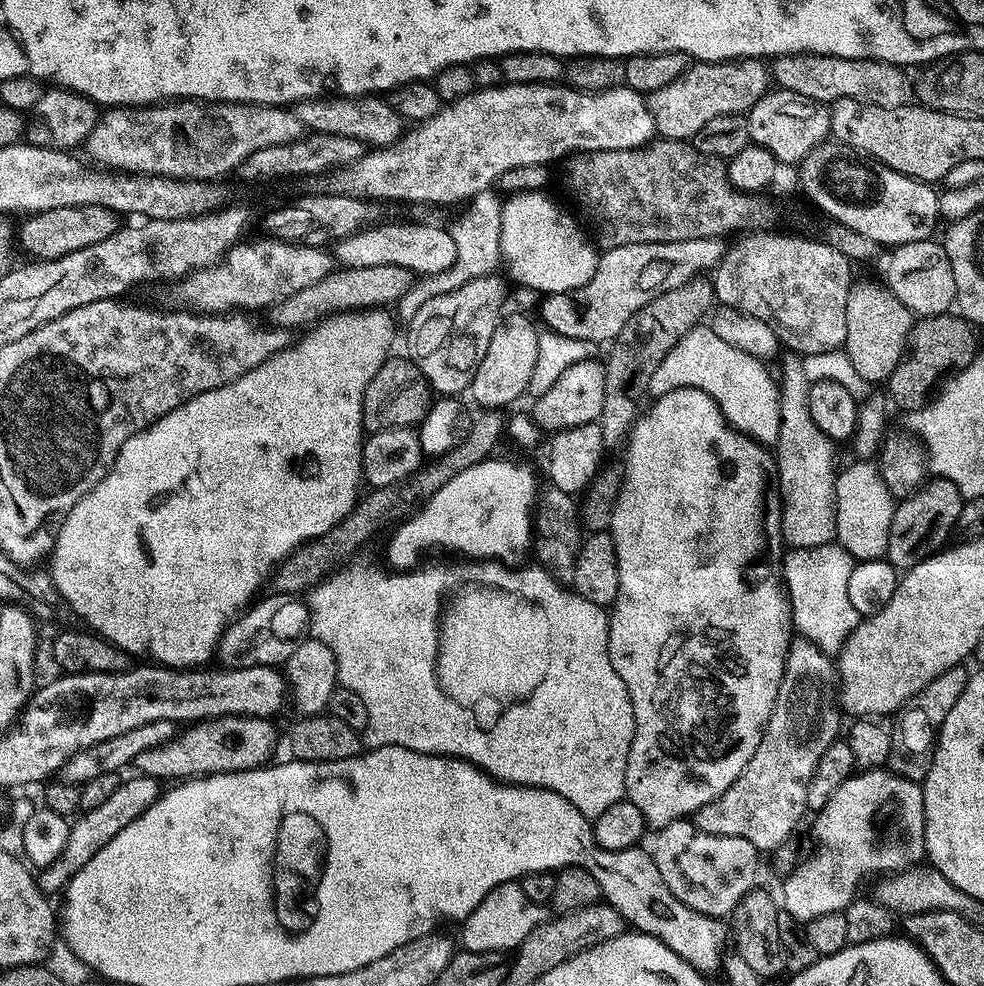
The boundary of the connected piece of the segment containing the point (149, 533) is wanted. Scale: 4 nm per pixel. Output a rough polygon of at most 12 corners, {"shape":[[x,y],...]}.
{"shape":[[387,307],[134,434],[50,571],[196,670],[362,492]]}

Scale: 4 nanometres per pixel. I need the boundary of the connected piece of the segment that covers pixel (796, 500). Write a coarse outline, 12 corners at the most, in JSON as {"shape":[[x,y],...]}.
{"shape":[[774,444],[789,549],[836,540],[836,448]]}

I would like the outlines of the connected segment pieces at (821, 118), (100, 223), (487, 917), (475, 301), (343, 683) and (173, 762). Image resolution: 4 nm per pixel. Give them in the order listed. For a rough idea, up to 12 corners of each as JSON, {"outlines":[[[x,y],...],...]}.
{"outlines":[[[773,87],[746,114],[748,139],[799,165],[829,139],[829,109]],[[106,206],[29,215],[18,244],[36,260],[106,242],[122,226]],[[517,881],[461,923],[468,952],[510,952],[549,919]],[[481,274],[423,303],[407,355],[433,393],[469,389],[508,286]],[[348,562],[311,639],[369,749],[589,818],[636,729],[545,568]],[[271,719],[191,723],[133,767],[157,781],[265,767]]]}

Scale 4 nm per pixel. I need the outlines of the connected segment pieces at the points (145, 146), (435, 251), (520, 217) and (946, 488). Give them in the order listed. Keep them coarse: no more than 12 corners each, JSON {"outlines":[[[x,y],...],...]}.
{"outlines":[[[271,104],[109,107],[87,159],[216,182],[301,132]],[[382,224],[333,245],[343,268],[396,266],[414,276],[455,260],[450,232]],[[545,191],[509,195],[500,255],[515,285],[578,289],[600,254]],[[928,478],[895,505],[886,559],[907,570],[949,543],[965,497]]]}

